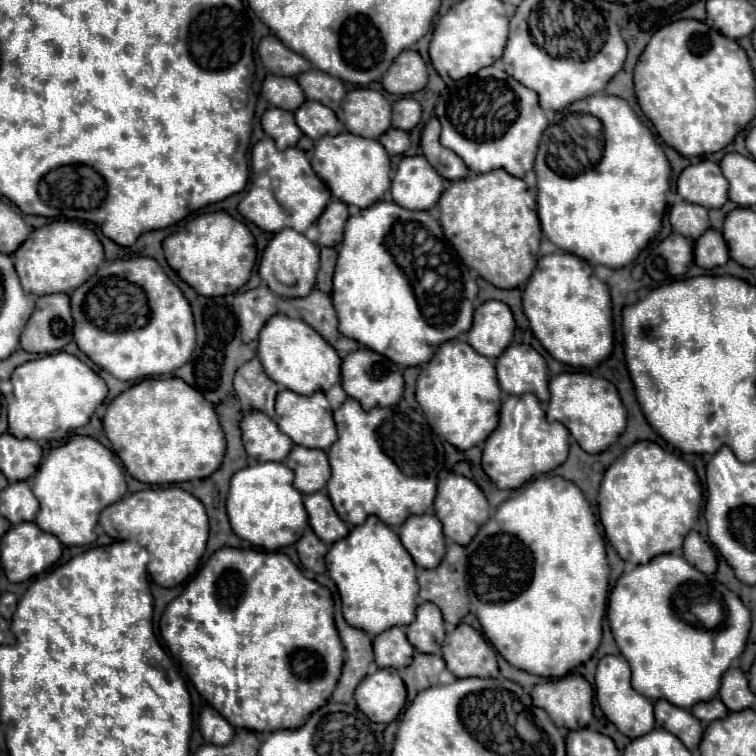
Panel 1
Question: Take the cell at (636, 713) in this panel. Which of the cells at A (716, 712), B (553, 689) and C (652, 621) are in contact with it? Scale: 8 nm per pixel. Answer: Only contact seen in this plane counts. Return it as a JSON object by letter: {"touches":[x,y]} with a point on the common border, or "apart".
{"A":"apart","B":{"touches":[594,693]},"C":{"touches":[630,679]}}

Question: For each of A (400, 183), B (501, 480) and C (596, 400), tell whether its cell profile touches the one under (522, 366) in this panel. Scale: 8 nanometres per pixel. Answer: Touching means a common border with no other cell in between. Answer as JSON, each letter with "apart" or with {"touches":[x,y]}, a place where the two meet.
{"A":"apart","B":{"touches":[525,393]},"C":{"touches":[549,391]}}

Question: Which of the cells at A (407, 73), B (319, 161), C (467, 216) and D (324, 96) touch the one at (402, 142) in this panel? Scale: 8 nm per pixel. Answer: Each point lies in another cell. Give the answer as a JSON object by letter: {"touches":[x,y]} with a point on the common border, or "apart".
{"A":"apart","B":{"touches":[384,147]},"C":"apart","D":"apart"}

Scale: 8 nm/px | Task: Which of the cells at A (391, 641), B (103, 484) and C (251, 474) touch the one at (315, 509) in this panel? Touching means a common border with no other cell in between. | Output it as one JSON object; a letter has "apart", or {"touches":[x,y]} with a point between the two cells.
{"A":"apart","B":"apart","C":{"touches":[305,510]}}

